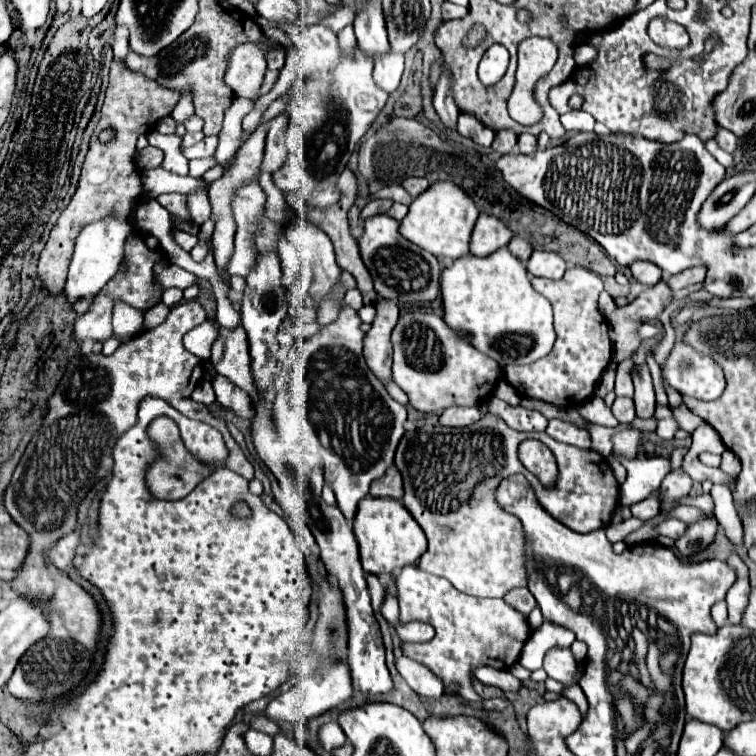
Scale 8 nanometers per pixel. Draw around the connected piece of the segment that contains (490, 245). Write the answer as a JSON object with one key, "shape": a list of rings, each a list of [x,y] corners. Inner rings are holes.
{"shape":[[[480,214],[472,232],[470,252],[478,256],[492,254],[498,248],[506,246],[512,236],[514,236],[512,230],[500,218],[494,218],[490,214]]]}

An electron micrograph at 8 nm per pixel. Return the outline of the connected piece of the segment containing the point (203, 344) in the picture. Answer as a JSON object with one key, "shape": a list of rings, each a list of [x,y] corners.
{"shape":[[[208,318],[206,322],[202,322],[202,326],[186,332],[184,346],[186,346],[186,350],[196,354],[198,358],[208,360],[210,358],[210,346],[214,344],[214,338],[218,338],[218,334],[220,334],[218,324]]]}

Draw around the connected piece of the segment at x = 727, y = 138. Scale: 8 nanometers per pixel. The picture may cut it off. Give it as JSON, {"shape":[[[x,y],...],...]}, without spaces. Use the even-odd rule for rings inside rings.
{"shape":[[[718,130],[720,134],[716,134],[716,142],[730,154],[734,154],[734,150],[738,150],[738,136],[730,130]]]}

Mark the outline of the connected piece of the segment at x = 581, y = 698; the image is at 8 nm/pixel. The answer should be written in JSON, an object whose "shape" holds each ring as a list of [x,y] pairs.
{"shape":[[[570,686],[570,688],[566,688],[566,690],[562,692],[562,696],[566,696],[568,700],[572,700],[572,702],[582,710],[582,716],[586,714],[586,710],[588,710],[588,702],[586,702],[586,696],[582,694],[582,688],[578,688],[578,686]]]}

